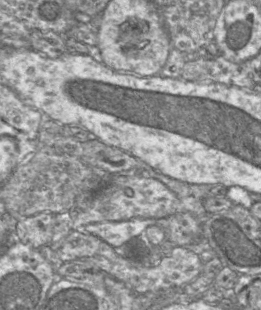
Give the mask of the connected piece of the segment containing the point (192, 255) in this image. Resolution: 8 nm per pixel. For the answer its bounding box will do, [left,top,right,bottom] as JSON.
[50,230,203,294]

